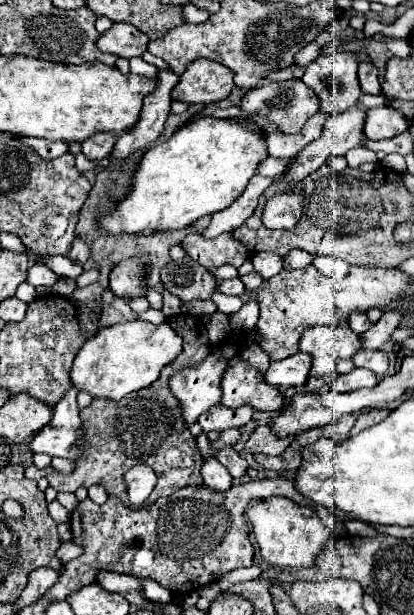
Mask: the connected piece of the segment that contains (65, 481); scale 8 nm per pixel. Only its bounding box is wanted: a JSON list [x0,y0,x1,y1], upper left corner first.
[25,315,211,505]

